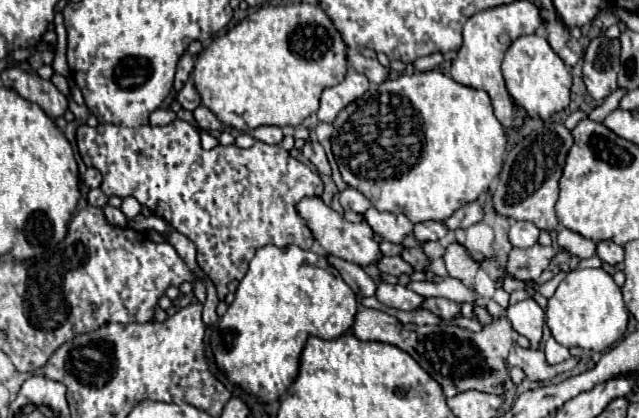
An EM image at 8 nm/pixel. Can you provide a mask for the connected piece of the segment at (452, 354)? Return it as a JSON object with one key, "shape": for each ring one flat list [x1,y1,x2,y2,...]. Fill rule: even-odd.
{"shape":[[362,307,356,313,352,331,362,341,382,341,410,353,418,365,440,383,446,397,468,389,500,395,504,393,502,385,510,379,508,369,504,367,504,359,508,357,516,331,506,317,500,317,496,323,486,325,480,333,472,333,458,325,404,325,384,311]]}

